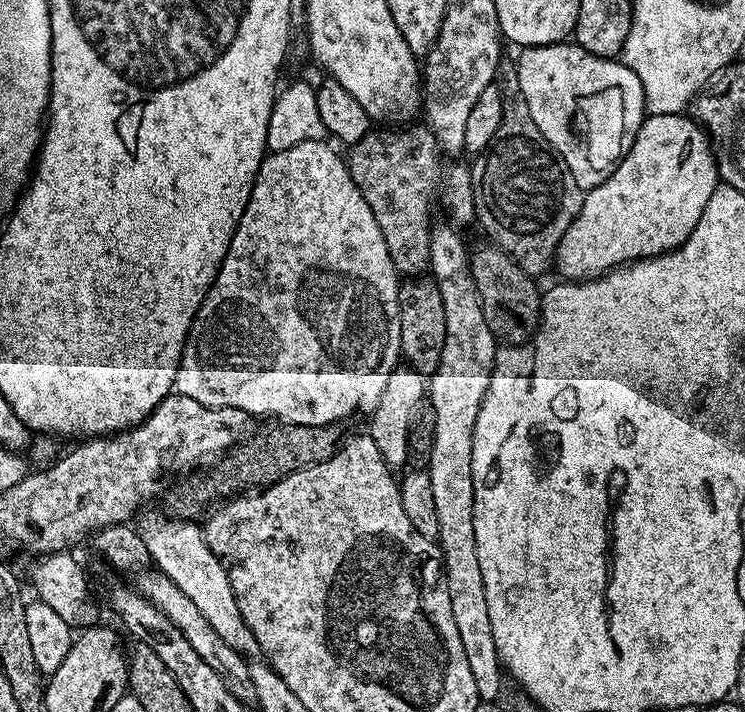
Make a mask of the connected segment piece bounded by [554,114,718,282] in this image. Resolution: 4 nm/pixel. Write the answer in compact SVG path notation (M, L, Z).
M645 115L634 142L610 178L584 192L580 213L556 248L555 271L560 271L564 275L561 277L568 282L594 280L613 268L681 248L686 238L690 238L694 226L698 226L698 218L702 218L702 210L706 210L706 202L710 202L710 194L714 194L717 187L716 155L712 152L712 145L704 129L691 115Z

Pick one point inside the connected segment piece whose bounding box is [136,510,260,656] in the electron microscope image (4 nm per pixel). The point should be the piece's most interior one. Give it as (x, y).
(177, 547)

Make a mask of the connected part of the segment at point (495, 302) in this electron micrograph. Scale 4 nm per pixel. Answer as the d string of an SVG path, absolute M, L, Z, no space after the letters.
M498 247L480 248L471 253L472 273L482 298L482 314L486 314L486 326L495 334L497 341L508 346L527 344L540 327L541 289L536 289L537 281L528 276Z

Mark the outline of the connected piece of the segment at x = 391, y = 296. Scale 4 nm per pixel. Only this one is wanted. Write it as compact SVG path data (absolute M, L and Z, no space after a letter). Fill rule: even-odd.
M327 139L311 140L310 142L298 142L298 146L290 146L290 150L282 150L265 155L264 161L260 164L260 169L256 175L256 181L252 187L252 196L248 199L246 210L242 214L242 218L236 227L234 238L228 247L226 258L222 262L222 266L218 270L216 280L212 283L212 288L206 294L206 298L200 307L200 314L193 322L192 328L188 332L188 341L184 343L184 353L180 359L178 366L178 374L176 375L175 391L186 398L194 398L194 402L202 402L202 406L207 408L237 408L238 410L246 410L249 417L256 416L276 416L275 418L281 424L301 424L302 426L326 426L327 424L339 424L347 421L347 416L352 416L356 411L370 414L378 406L378 398L382 398L382 390L386 387L386 378L390 378L390 374L401 363L402 353L400 351L400 286L401 281L398 279L398 273L394 262L390 258L390 250L386 250L386 238L382 238L382 230L378 226L378 222L374 218L374 214L370 210L370 206L366 202L366 198L362 198L362 194L358 190L358 186L350 178L348 166L343 155L340 156L334 149L328 145Z

